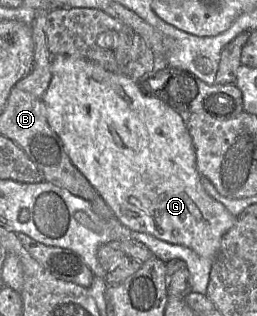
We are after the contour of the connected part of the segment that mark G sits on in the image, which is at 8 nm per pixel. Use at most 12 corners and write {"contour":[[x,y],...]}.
{"contour":[[51,56],[41,98],[133,231],[214,259],[236,216],[139,81]]}

